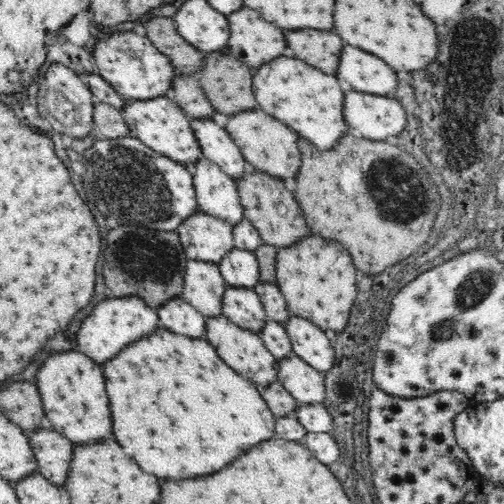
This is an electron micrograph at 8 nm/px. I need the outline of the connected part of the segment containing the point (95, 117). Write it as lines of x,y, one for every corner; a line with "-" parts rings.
94,100
92,108
92,122
99,137
114,139
118,136
130,136
119,108
97,100

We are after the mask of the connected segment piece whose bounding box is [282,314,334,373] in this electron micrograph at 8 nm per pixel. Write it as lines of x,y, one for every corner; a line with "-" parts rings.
290,314
282,326
286,329
294,355
321,373
334,366
334,349
323,329
294,314

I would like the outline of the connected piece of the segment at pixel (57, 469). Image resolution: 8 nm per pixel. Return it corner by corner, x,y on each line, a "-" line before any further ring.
28,432
29,443
37,461
36,474
55,485
64,484
72,459
72,444
57,432

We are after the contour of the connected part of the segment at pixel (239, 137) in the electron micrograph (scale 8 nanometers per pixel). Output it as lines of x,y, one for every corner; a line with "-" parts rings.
254,108
232,114
228,118
224,128
229,132
230,139
240,149
242,156
248,162
249,168
257,169
272,176
280,176
280,179
294,178
294,174
298,172
298,168
300,168
300,151
298,151
297,144
298,134
294,134
290,128
286,128
284,123
278,122
278,119
264,112
262,109

